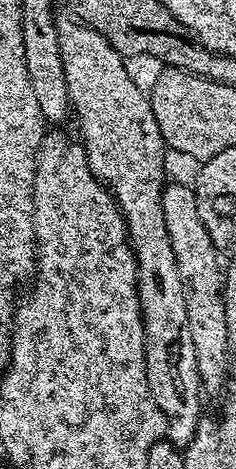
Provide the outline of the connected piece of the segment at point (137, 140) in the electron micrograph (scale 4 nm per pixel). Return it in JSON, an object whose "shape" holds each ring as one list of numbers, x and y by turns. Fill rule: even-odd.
{"shape":[[62,16,58,18,58,39,60,40,60,56,62,57,62,67,64,68,64,80,68,80,70,109,74,114,78,113,78,130,82,133,82,135,80,135,80,141,82,147,86,150,86,159,90,165,90,170,96,175,99,182,113,194,114,200,118,204,118,211,121,212,122,219,126,221,126,236,130,244,130,250,134,254,134,262,138,266,138,299,140,300,142,323,144,324,144,332,146,333,145,379,148,380,149,394,152,396,153,402,160,408,161,412,164,413,166,422,165,439,178,449,183,450,194,437,203,410,200,406,202,391,198,366,196,364,196,347,192,345,192,331,188,328,188,308,184,304,184,288,180,284,180,268,176,268,176,256,172,256,172,240,168,240,168,228,164,224,164,210,162,208,162,187,164,185,164,179,162,179,162,165,166,162,168,147,160,136,160,128,156,124,156,116,152,116,152,108,150,107,147,91,145,89,141,90,141,88,134,83,134,78,130,75,129,68,126,67,128,62,124,55,120,52,116,52,116,48,112,48,112,44,108,44,108,40,104,36,100,36,100,32,88,28,73,17,65,17,66,18]]}

